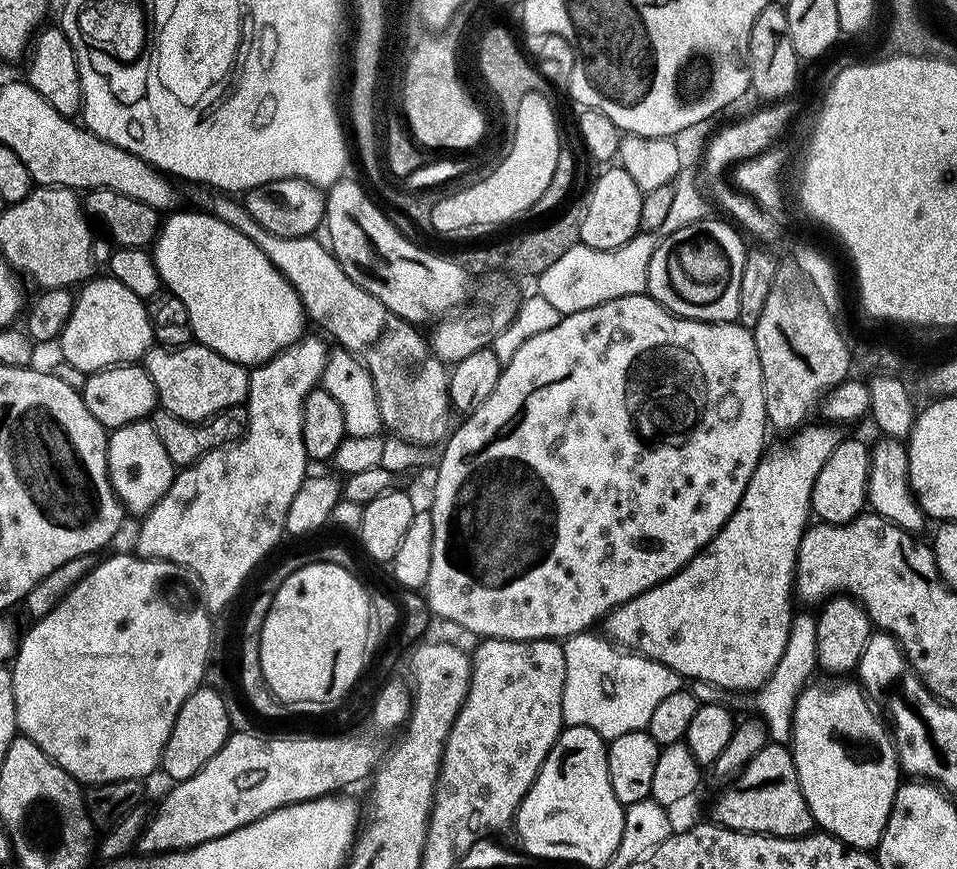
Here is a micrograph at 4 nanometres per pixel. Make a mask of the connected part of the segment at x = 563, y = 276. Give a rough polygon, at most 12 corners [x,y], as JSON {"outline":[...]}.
{"outline":[[661,237],[577,242],[538,277],[566,316],[645,295]]}

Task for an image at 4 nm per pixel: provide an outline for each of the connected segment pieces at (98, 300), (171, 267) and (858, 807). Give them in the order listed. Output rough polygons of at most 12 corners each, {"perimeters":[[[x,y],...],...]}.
{"perimeters":[[[90,279],[58,339],[85,374],[143,361],[149,305]],[[211,211],[150,255],[193,337],[247,368],[303,339],[290,282]],[[863,687],[795,697],[790,741],[813,821],[880,844],[902,783]]]}

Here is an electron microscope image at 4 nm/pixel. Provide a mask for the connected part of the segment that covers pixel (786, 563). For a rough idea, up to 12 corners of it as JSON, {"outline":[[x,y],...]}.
{"outline":[[765,451],[734,514],[602,621],[682,678],[755,693],[786,650],[814,478]]}

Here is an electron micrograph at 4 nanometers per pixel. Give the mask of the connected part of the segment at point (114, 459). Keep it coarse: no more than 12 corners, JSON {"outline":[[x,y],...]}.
{"outline":[[146,418],[109,433],[111,486],[147,515],[176,475]]}

